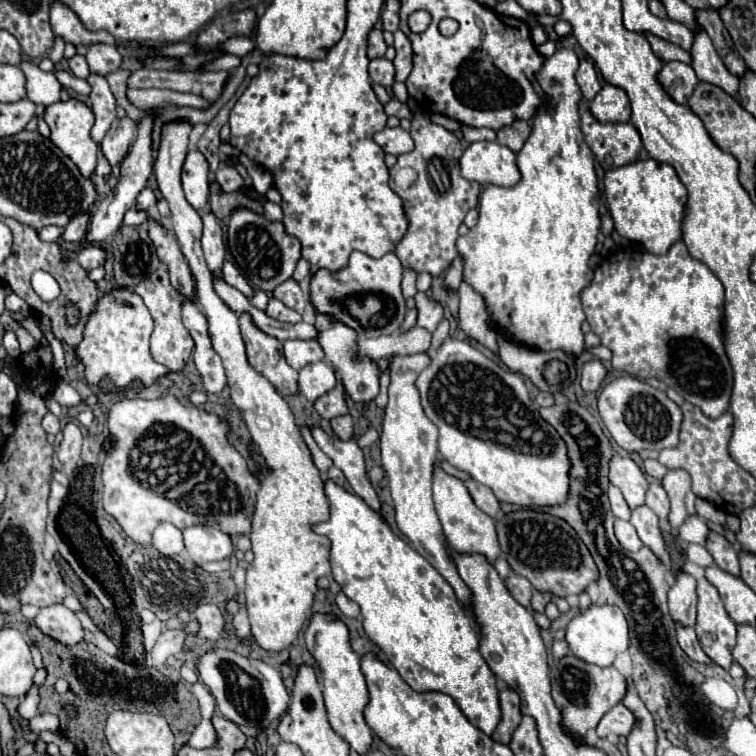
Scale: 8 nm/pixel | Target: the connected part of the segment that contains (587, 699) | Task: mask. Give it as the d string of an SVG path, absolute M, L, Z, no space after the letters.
M565 656L561 658L553 668L551 668L551 686L553 686L553 700L559 706L563 714L563 726L571 730L571 734L585 738L585 732L589 728L595 728L599 724L599 718L611 706L623 700L623 690L627 690L625 676L621 676L613 666L599 668L593 664L587 664L575 656Z

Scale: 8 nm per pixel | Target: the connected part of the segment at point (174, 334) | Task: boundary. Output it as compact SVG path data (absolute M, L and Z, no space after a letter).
M161 266L155 274L145 278L135 286L135 294L139 294L149 308L153 320L155 320L155 330L151 334L151 356L155 362L163 364L169 372L181 372L195 348L195 342L191 334L187 334L187 328L183 326L179 318L179 292L171 286L169 282L169 272L165 266Z

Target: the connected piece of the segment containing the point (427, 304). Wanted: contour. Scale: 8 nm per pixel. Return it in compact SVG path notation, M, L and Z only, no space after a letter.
M417 292L415 308L417 308L417 326L435 332L435 328L443 320L443 306L424 292Z

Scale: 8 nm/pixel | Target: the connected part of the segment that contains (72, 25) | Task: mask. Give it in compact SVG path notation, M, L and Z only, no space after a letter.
M51 6L51 30L55 36L63 38L65 42L71 42L75 46L85 44L115 44L115 38L107 32L89 32L85 30L85 26L79 22L79 18L75 14L71 14L71 10L67 10L67 6Z

